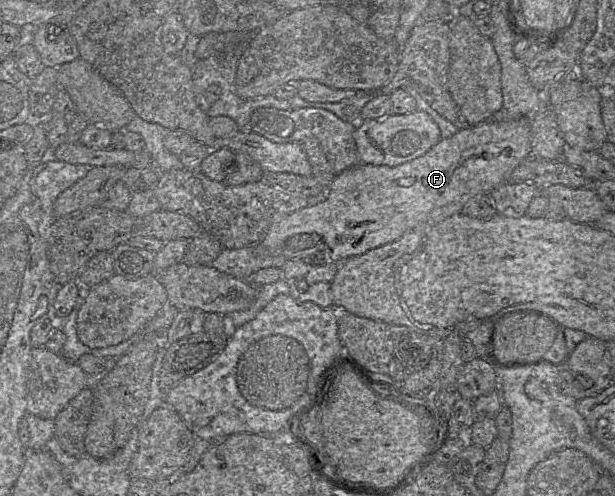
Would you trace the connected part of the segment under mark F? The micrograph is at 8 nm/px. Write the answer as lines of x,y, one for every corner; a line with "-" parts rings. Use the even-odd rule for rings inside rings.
526,118
487,121
468,129
461,129
450,138
441,139
425,154
390,167
360,163
336,175
327,190
325,202
305,207
284,216
274,223
260,242
269,255
282,255
286,259
304,259
320,256
325,263
345,260
391,243
407,231
422,224
436,224
462,213
469,199
489,194
508,182
513,170
532,154
530,123

